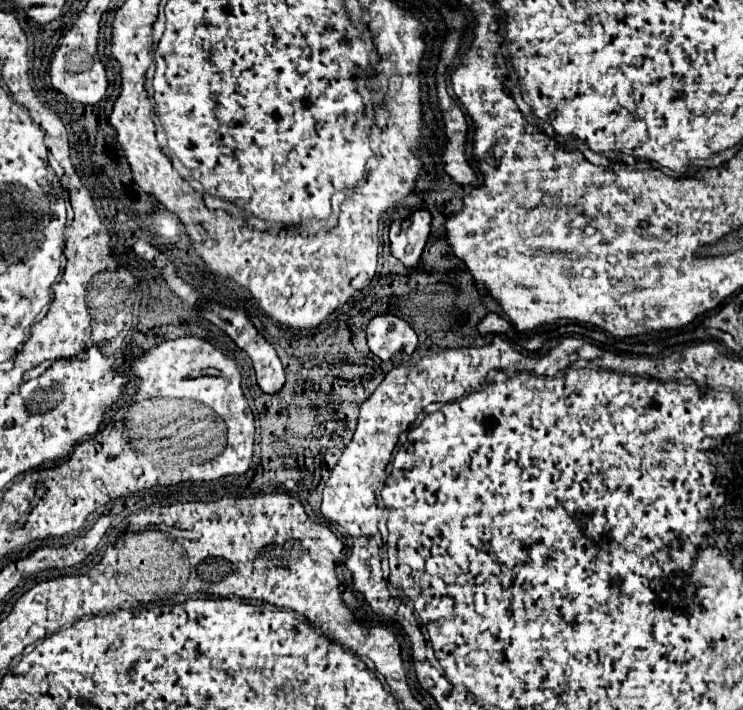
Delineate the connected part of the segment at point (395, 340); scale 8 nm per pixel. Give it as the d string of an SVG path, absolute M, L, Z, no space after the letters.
M381 314L371 320L367 326L367 340L371 352L381 360L391 360L399 352L413 354L417 348L417 334L413 328L391 314Z

